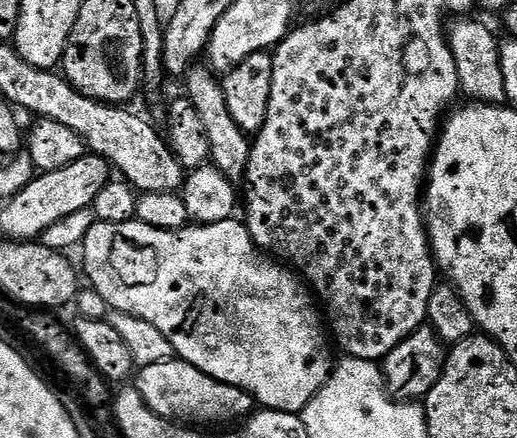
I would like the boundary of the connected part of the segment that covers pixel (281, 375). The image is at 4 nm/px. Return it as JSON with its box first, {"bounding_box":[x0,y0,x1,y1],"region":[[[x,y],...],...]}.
{"bounding_box":[82,218,333,414],"region":[[[232,218],[219,221],[216,224],[195,224],[186,228],[178,228],[176,232],[157,230],[137,219],[127,220],[124,224],[97,222],[91,227],[89,234],[83,240],[82,252],[84,268],[82,268],[82,271],[85,276],[85,271],[87,271],[87,276],[91,279],[91,282],[89,282],[90,287],[95,289],[97,294],[101,294],[107,303],[108,309],[136,316],[145,322],[153,322],[153,326],[157,326],[157,330],[161,330],[161,334],[165,334],[165,338],[169,338],[178,359],[197,366],[197,370],[209,374],[229,386],[244,388],[249,395],[255,397],[263,408],[272,408],[273,410],[296,414],[302,413],[305,405],[313,399],[317,394],[317,390],[321,390],[321,386],[331,375],[333,359],[331,360],[331,352],[327,349],[329,332],[321,319],[316,297],[309,294],[304,281],[294,271],[288,270],[282,263],[276,262],[268,253],[262,250],[257,251],[247,225],[242,219]]]}

